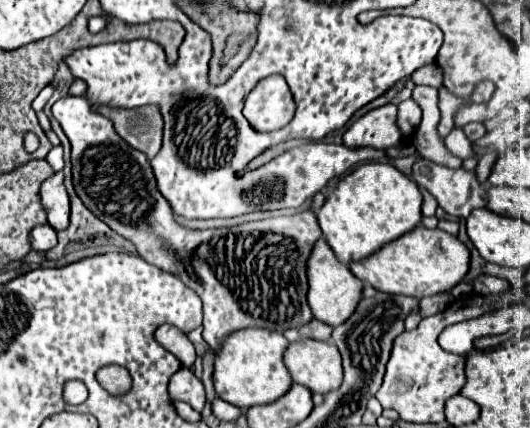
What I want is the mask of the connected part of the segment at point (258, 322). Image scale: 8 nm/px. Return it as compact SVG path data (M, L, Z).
M65 96L51 110L71 142L77 196L117 234L131 240L143 260L175 274L195 290L203 300L203 340L213 352L219 350L223 338L241 328L285 332L313 320L307 304L307 258L321 238L321 228L311 210L219 230L181 228L155 188L147 156L117 136L113 124L95 112L85 96Z

